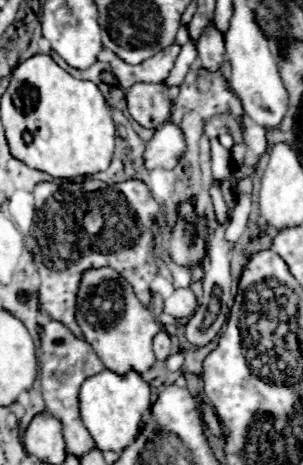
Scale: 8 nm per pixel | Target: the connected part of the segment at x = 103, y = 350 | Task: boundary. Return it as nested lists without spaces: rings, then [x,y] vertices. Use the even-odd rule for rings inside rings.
[[[90,268],[84,272],[78,290],[76,322],[82,328],[86,342],[94,348],[108,370],[118,374],[126,374],[130,368],[144,372],[156,362],[152,340],[156,332],[160,332],[160,324],[146,306],[140,304],[132,286],[114,268]]]

